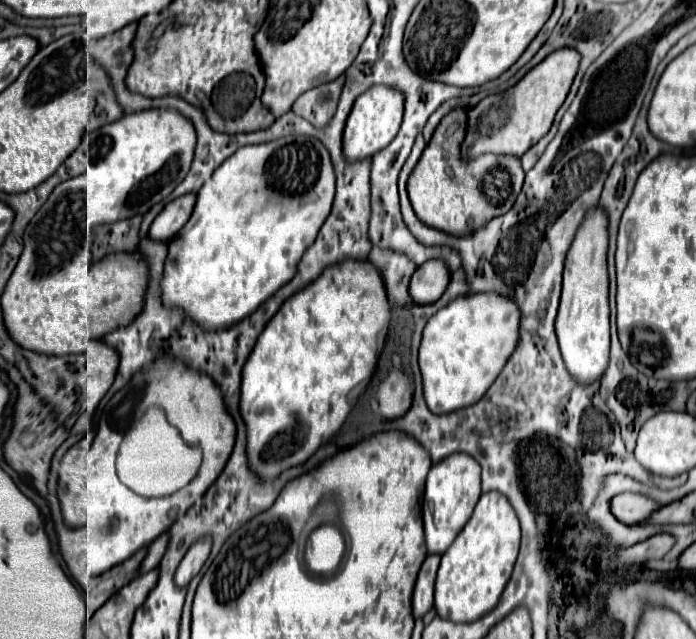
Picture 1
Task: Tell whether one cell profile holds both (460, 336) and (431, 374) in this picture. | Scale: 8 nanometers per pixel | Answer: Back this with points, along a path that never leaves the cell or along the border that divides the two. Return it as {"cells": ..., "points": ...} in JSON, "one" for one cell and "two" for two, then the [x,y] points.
{"cells":"one","points":[[433,360]]}

